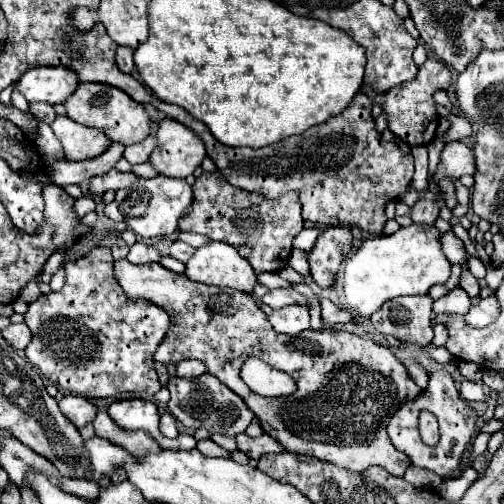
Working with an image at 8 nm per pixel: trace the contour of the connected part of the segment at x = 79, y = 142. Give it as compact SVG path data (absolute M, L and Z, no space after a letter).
M57 115L55 121L51 123L51 129L55 137L61 141L63 155L67 161L83 161L97 157L107 149L107 145L111 145L111 141L105 137L103 131L83 127L71 121L69 117Z

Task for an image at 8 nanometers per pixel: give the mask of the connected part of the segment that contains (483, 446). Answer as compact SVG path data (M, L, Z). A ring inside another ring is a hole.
M479 433L477 437L475 437L475 441L473 441L473 453L471 453L471 459L475 459L477 455L481 455L481 453L485 453L487 451L487 443L489 443L489 433Z

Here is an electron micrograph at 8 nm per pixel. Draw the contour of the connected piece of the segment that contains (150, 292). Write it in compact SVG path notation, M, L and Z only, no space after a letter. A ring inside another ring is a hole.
M119 259L113 271L127 297L151 301L171 315L171 327L157 347L153 361L177 365L183 359L197 359L205 363L211 375L245 401L255 417L259 417L263 431L279 441L283 449L313 455L351 471L377 465L395 477L405 473L401 465L411 465L411 459L391 445L385 427L389 411L393 417L393 413L403 403L415 399L421 389L389 347L335 329L309 329L295 337L275 333L249 293L195 283L159 263L133 265L127 259ZM247 357L259 357L267 365L289 373L297 383L297 391L289 397L259 397L253 393L239 377Z

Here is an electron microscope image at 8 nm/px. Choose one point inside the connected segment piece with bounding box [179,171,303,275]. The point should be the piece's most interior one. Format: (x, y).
(223, 213)

